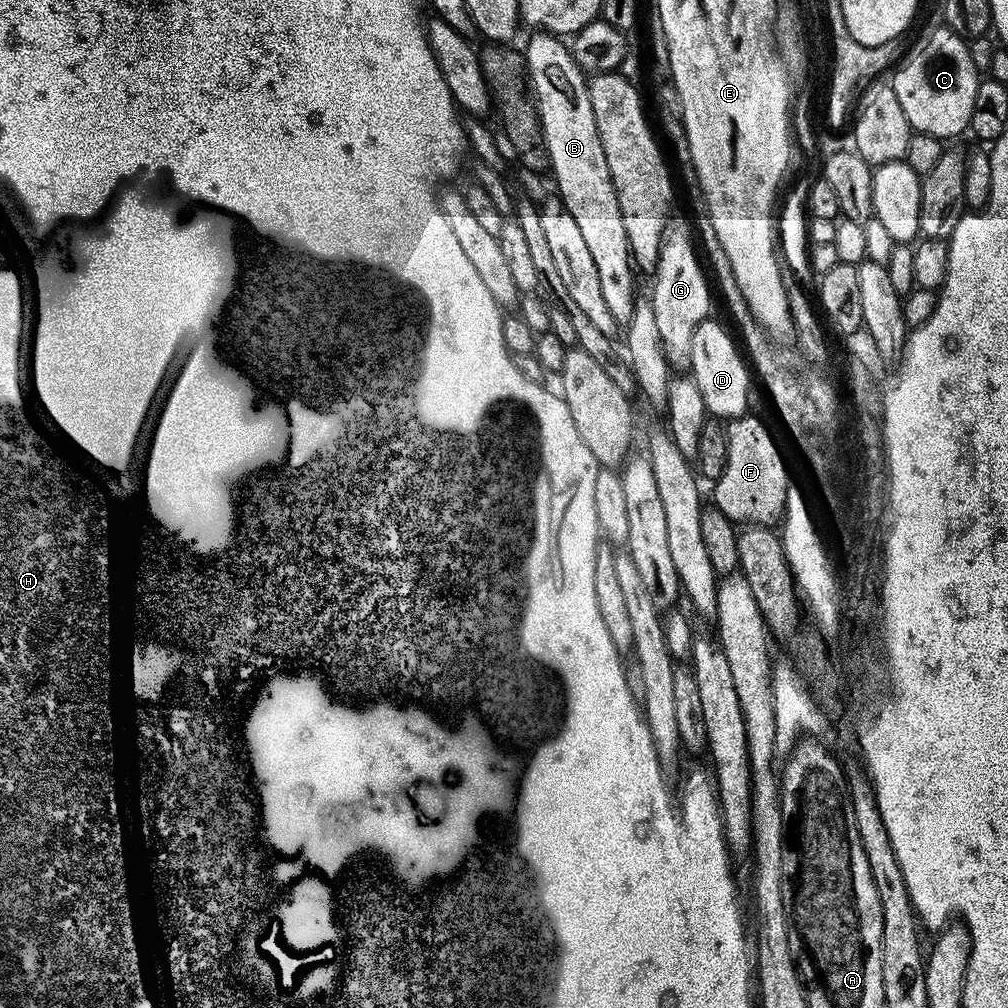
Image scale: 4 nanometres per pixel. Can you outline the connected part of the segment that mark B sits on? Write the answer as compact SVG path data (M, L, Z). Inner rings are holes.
M536 30L531 33L528 48L523 49L526 65L526 80L534 97L536 114L540 118L540 129L544 135L544 146L548 152L550 175L556 179L559 199L563 200L566 210L574 214L574 222L582 229L582 238L594 257L594 266L598 266L598 286L602 286L602 302L606 302L610 314L614 314L617 325L627 325L638 299L636 284L632 281L634 263L628 251L626 226L622 226L622 214L618 206L618 198L614 190L614 182L610 178L610 166L606 162L606 154L602 150L602 142L598 138L598 130L594 122L594 106L590 106L588 80L572 56L571 47L561 37L551 32Z

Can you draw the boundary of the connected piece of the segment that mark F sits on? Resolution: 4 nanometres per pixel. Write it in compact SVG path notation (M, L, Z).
M753 414L727 421L724 432L724 469L716 480L714 507L736 526L768 526L784 509L784 468L768 428Z

